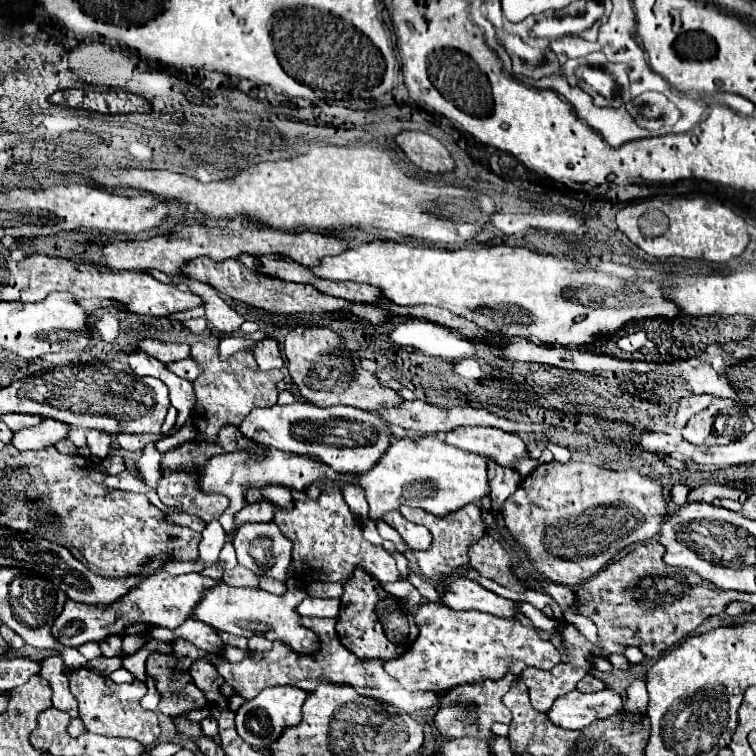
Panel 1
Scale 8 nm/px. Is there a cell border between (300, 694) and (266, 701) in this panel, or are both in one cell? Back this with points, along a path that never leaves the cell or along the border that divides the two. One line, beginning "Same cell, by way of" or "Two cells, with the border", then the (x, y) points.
Same cell, by way of (292, 694), (269, 703)

